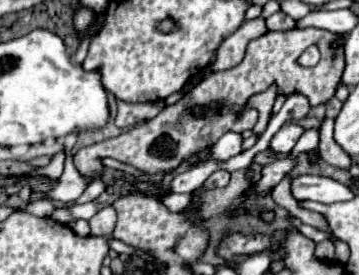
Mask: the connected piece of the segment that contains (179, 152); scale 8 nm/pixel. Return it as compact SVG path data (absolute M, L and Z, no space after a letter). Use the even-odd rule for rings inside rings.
M291 29L291 31L269 31L265 35L261 35L259 39L253 39L247 45L247 55L245 59L229 69L229 71L221 71L221 73L211 73L207 79L203 79L201 83L197 83L191 91L187 91L187 95L175 103L175 105L167 105L155 119L149 119L145 123L139 123L137 127L129 129L127 133L121 133L119 137L83 147L75 153L75 167L79 169L81 175L93 179L95 175L101 173L101 157L113 157L117 161L123 161L127 165L133 165L135 169L139 169L145 175L153 175L159 171L169 171L175 169L177 163L181 163L181 159L203 151L209 145L215 145L219 141L221 135L225 135L227 131L235 131L235 133L243 133L247 129L253 129L253 125L257 123L257 111L249 109L243 111L243 115L237 119L235 113L243 109L245 101L255 95L265 91L271 83L277 83L279 93L293 93L299 91L303 93L311 105L319 105L325 103L327 99L333 97L335 87L341 81L341 71L343 71L343 49L337 51L331 47L331 41L335 39L333 33L323 31L323 29ZM309 45L317 45L321 51L321 61L311 67L305 69L297 63L299 55L309 47Z

